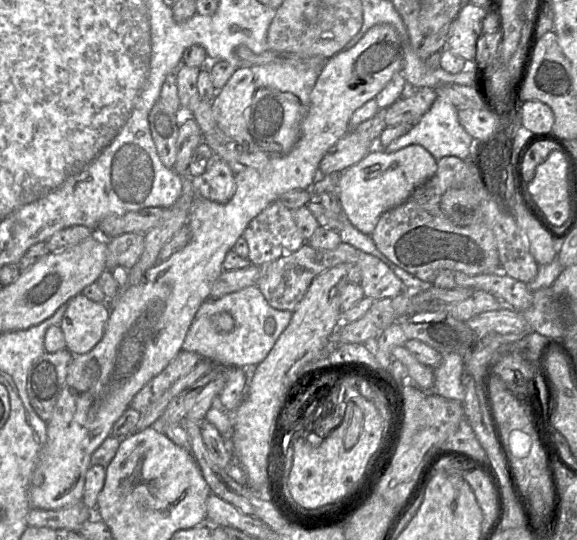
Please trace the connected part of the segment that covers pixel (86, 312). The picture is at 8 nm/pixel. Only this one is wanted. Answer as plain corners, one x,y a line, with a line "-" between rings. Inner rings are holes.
78,294
67,302
60,323
66,349
74,355
89,352
102,338
110,311
105,304

